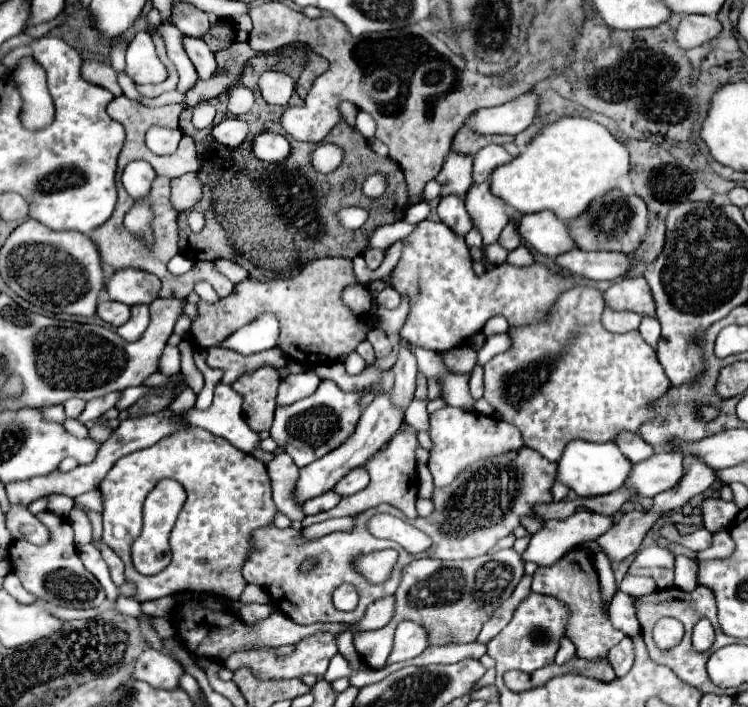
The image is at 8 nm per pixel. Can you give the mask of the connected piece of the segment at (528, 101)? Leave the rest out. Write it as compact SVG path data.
M526 92L512 102L506 102L502 106L494 108L482 108L476 110L472 116L468 116L466 126L474 134L518 134L526 130L538 108L538 98L532 92Z

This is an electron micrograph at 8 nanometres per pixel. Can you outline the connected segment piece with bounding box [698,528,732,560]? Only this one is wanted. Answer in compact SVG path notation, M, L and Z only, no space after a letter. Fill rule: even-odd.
M720 530L720 532L714 532L712 536L712 546L698 552L698 558L724 558L724 556L730 556L732 554L732 538L728 534L728 530Z

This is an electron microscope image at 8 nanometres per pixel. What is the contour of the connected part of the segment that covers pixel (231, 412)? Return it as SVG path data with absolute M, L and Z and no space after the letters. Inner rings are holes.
M218 384L216 390L214 390L214 402L212 402L210 408L206 408L206 410L190 408L190 410L186 410L186 412L182 414L182 418L184 418L184 420L180 420L180 422L188 424L188 426L200 426L200 428L212 432L214 436L222 436L222 438L226 438L232 446L236 446L238 450L242 450L242 452L254 456L256 460L260 460L260 462L264 462L264 464L270 464L270 462L276 458L276 454L266 452L266 450L260 450L260 436L258 436L258 432L250 430L248 424L244 422L244 418L242 418L242 396L240 396L232 386Z

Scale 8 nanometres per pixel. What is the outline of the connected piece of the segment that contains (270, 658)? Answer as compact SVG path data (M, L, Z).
M317 632L316 634L297 642L294 645L294 652L286 658L276 658L272 652L258 652L258 650L248 650L248 652L234 652L232 656L226 658L224 666L230 670L238 670L240 666L250 666L252 672L260 678L270 678L270 680L280 680L280 678L300 678L302 674L316 674L324 676L328 670L328 662L334 654L338 653L336 645L336 635L330 632Z

